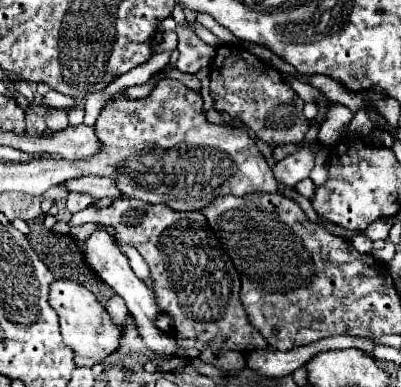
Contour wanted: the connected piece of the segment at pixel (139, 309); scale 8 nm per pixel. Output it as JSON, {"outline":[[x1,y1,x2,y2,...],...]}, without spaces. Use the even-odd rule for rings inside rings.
{"outline":[[98,225,98,229,84,241,84,249,86,249,86,263,98,273,98,277,102,281,106,281,124,301,126,301,126,307,130,309,136,325,138,325,138,331,140,335,144,337,146,345,158,355,158,357,172,357,176,355,176,341,170,339,164,331,160,331,156,325,154,325,154,317,160,313,158,305,156,305,156,299,154,299,154,293,144,285,144,281,140,281,132,267,130,267,130,261,128,257,120,251,120,247,116,245,116,241,112,239,112,235,102,227]]}

